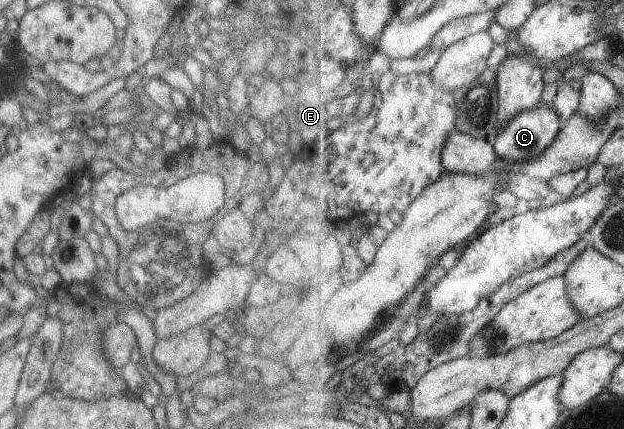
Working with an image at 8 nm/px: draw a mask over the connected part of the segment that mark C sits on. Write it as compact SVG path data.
M551 104L524 110L500 127L499 132L492 137L494 150L499 159L519 162L533 160L553 144L563 125L563 119Z

